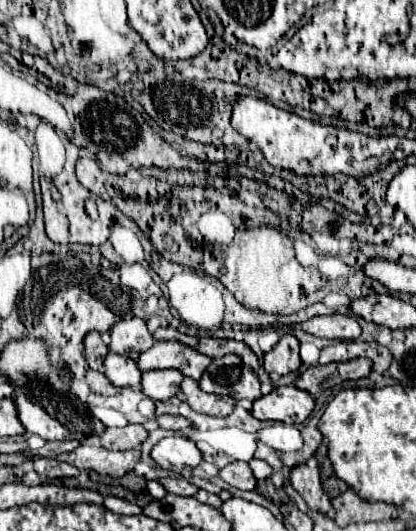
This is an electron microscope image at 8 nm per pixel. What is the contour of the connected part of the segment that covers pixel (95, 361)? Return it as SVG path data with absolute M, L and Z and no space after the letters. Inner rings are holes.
M88 332L86 338L84 338L84 346L86 346L86 352L84 352L84 358L88 362L88 366L92 370L102 370L102 364L104 364L104 358L108 354L108 348L106 344L102 342L100 334L98 332Z

